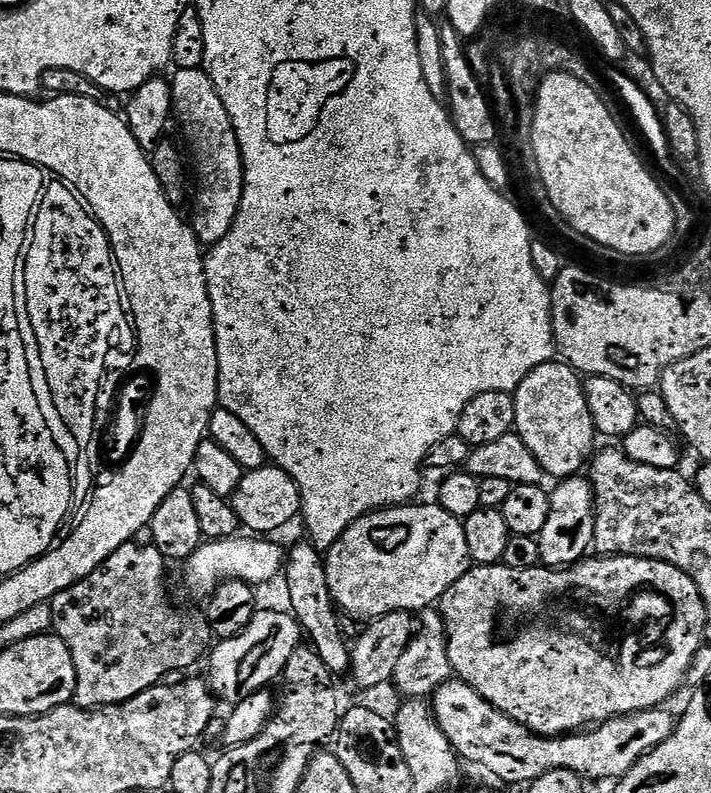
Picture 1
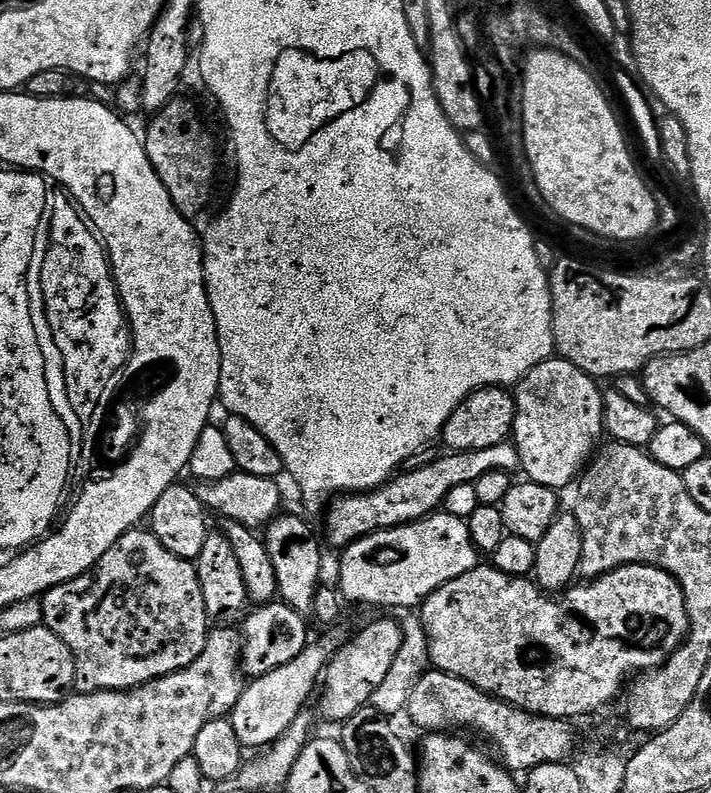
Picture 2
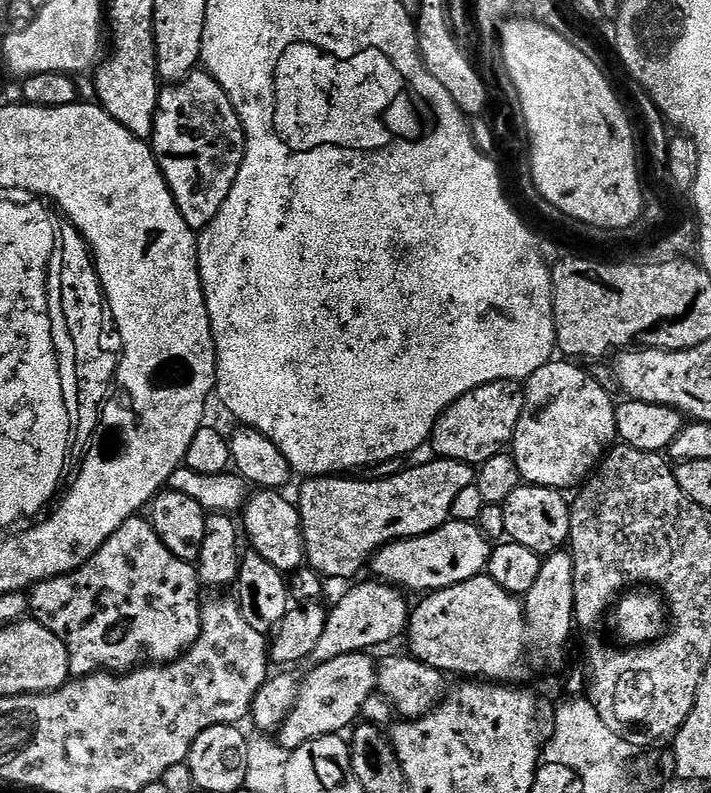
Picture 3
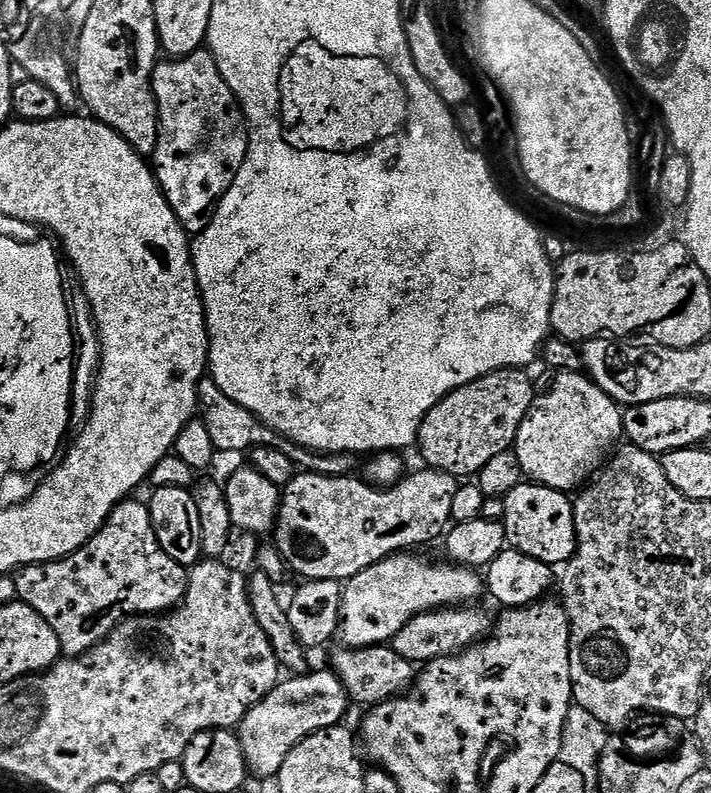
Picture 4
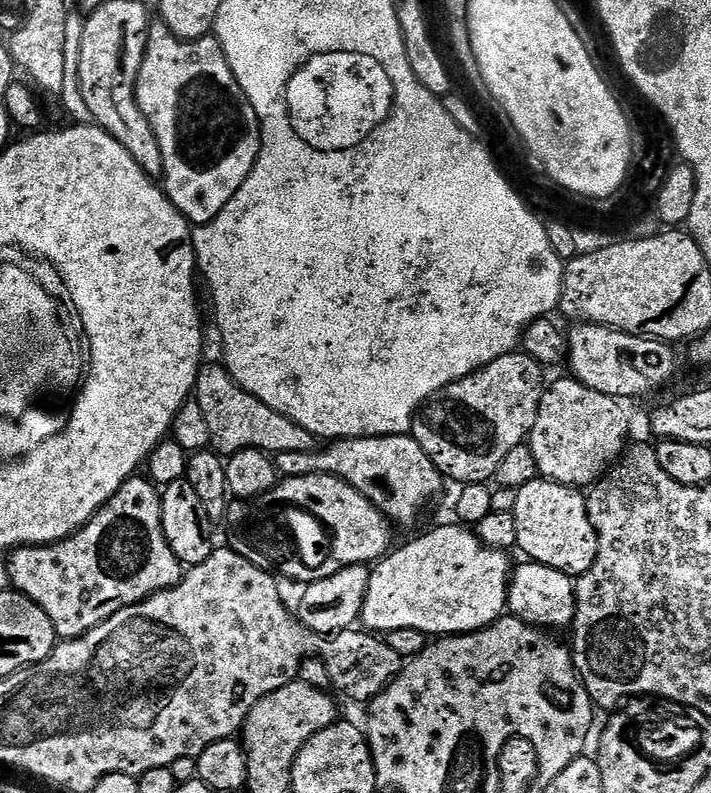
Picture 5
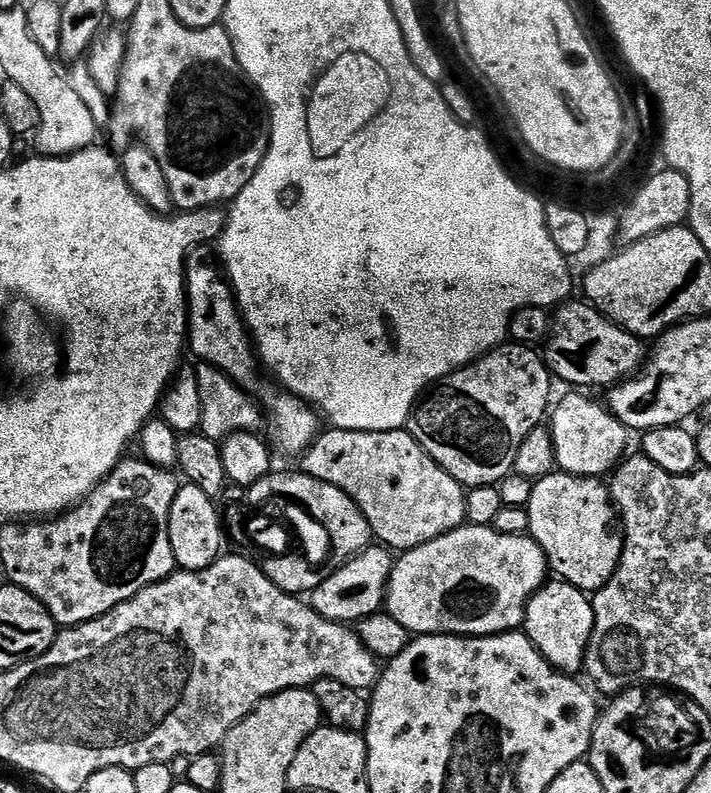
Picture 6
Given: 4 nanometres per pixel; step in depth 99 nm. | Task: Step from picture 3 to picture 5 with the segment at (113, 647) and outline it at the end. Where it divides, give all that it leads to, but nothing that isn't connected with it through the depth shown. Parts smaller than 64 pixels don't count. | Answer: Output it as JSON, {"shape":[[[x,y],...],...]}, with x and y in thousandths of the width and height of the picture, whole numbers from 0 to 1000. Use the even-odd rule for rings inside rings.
{"shape":[[[193,598],[132,648],[129,657],[94,681],[53,691],[24,691],[15,697],[17,707],[8,711],[15,740],[46,757],[70,779],[80,803],[91,808],[118,802],[129,792],[152,782],[162,772],[252,736],[256,712],[231,677],[225,662],[226,622],[221,612]]]}

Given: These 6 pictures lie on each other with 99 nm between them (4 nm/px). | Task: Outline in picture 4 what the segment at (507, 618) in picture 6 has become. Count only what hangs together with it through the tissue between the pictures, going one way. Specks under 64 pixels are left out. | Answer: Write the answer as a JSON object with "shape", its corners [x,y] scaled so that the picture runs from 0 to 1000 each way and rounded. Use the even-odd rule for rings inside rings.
{"shape":[[[591,699],[544,701],[537,709],[509,719],[482,738],[484,753],[478,760],[480,788],[477,801],[492,817],[520,817],[544,813],[557,803],[560,794],[584,777],[612,772],[622,767],[658,764],[675,752],[678,731],[662,716],[634,709],[612,711],[595,706]]]}

